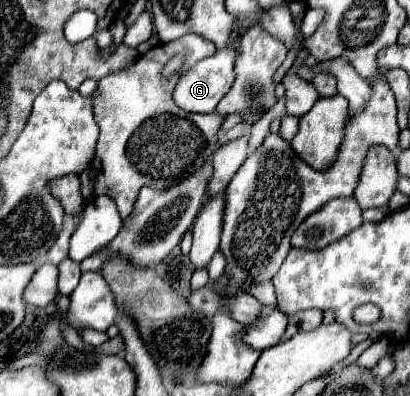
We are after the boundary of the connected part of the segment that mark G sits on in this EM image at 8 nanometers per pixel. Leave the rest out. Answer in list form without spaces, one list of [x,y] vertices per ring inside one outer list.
[[[230,43],[224,49],[218,49],[216,55],[208,57],[206,61],[196,63],[192,69],[188,69],[184,75],[180,75],[176,89],[172,93],[174,103],[188,113],[212,113],[216,109],[216,105],[220,103],[220,99],[230,91],[230,87],[236,79],[236,73],[234,73],[236,55],[238,55],[238,51]]]

